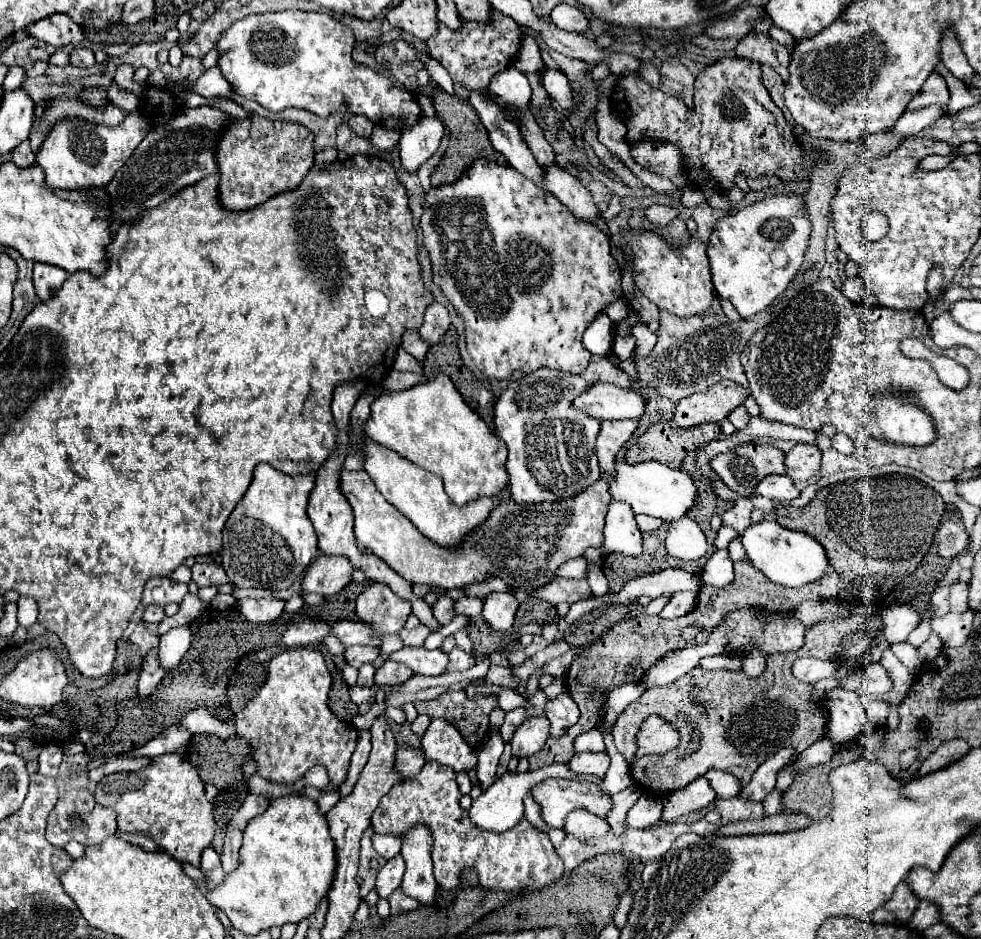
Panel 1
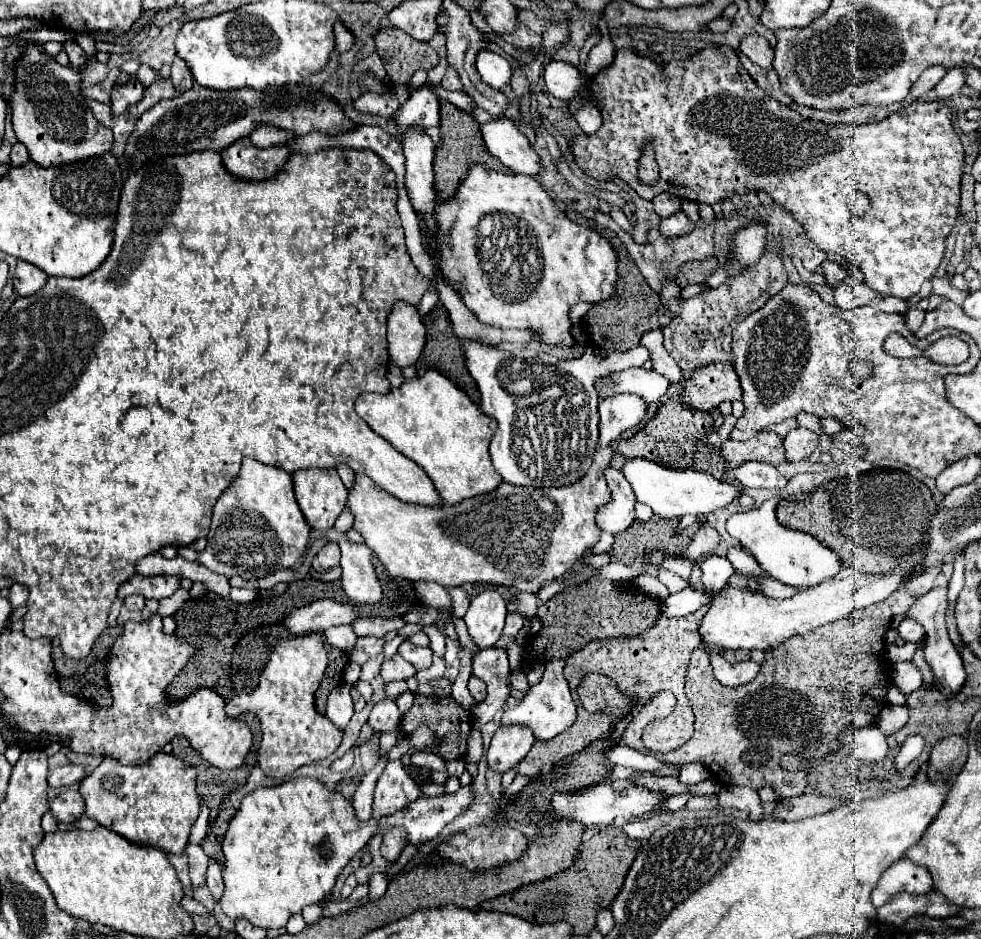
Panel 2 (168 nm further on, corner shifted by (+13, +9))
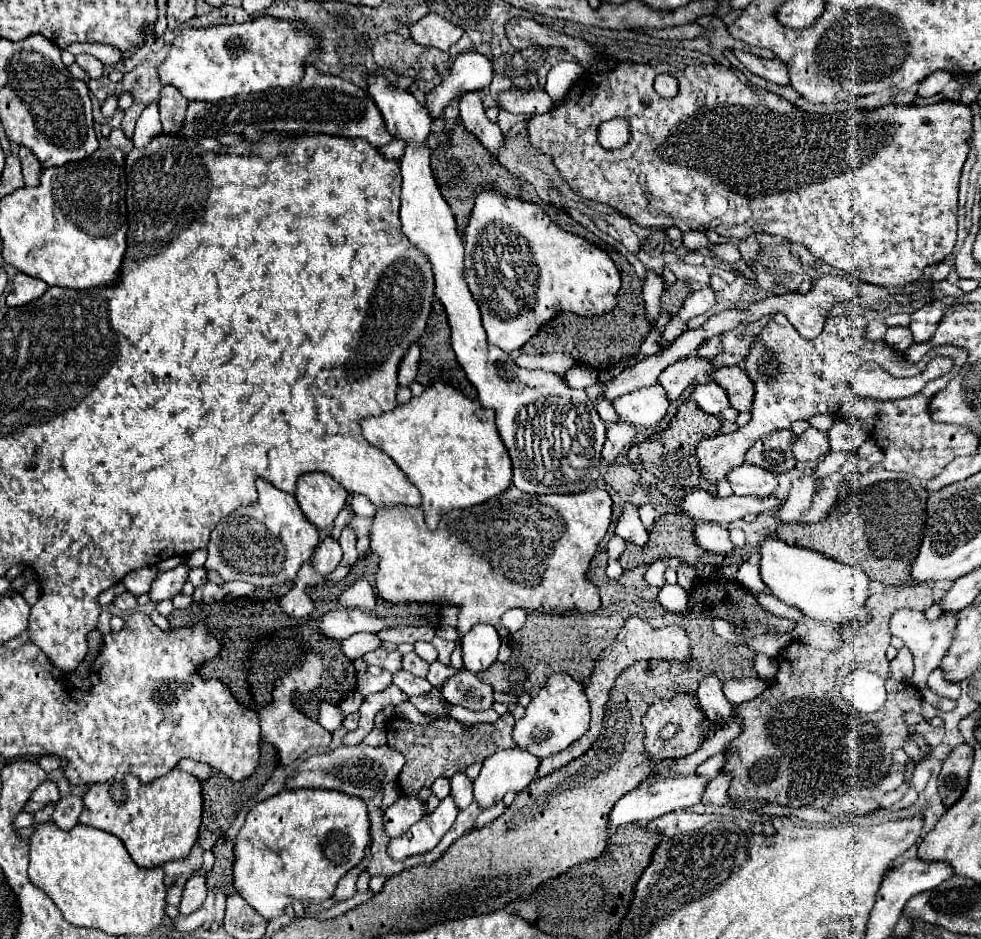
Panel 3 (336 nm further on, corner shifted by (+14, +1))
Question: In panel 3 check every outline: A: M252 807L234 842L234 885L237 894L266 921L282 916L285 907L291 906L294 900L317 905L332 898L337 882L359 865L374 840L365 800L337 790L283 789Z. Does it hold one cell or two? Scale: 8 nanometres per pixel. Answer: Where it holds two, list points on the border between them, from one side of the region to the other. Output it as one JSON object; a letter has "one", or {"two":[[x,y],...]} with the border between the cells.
{"A":"one"}

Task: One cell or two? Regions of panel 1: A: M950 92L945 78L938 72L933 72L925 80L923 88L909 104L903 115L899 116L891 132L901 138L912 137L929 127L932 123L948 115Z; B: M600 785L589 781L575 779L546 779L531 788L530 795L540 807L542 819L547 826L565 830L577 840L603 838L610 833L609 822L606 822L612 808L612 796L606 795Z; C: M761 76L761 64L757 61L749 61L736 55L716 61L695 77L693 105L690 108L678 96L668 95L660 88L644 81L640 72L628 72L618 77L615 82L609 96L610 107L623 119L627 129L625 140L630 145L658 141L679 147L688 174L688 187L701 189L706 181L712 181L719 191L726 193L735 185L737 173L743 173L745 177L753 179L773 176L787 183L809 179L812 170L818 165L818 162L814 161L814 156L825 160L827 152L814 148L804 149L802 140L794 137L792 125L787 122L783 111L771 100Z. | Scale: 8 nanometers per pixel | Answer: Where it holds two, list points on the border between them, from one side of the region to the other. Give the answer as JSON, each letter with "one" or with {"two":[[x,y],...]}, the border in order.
{"A":{"two":[[947,106],[934,104],[907,109]]},"B":{"two":[[605,820],[587,810],[575,809],[565,819],[565,829]]},"C":"one"}

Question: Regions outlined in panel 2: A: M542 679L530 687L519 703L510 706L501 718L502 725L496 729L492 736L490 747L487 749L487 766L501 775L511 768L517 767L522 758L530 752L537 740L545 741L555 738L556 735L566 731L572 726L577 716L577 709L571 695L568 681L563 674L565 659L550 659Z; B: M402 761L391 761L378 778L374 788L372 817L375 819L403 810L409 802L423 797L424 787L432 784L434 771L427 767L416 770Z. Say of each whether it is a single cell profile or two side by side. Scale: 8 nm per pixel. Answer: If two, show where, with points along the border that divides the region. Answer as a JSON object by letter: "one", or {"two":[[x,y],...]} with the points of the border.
{"A":{"two":[[502,724],[525,724],[531,730],[535,740]]},"B":"one"}

